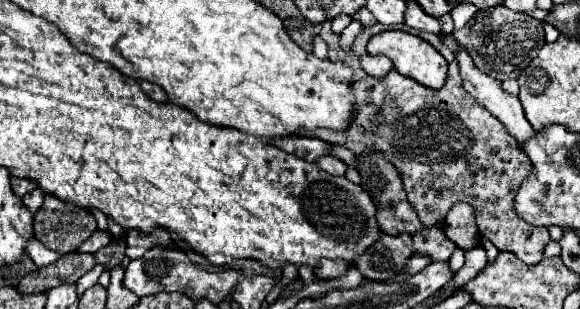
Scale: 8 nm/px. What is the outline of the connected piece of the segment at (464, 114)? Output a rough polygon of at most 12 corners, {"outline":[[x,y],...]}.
{"outline":[[391,69],[355,81],[343,131],[381,149],[425,227],[455,201],[527,265],[547,227],[511,211],[531,159],[463,91]]}

